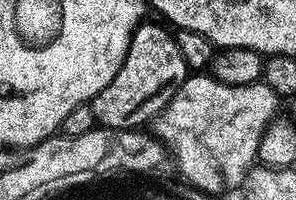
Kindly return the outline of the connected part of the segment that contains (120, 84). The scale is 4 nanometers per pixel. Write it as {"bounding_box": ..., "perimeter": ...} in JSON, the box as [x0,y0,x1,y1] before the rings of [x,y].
{"bounding_box":[89,20,188,132],"perimeter":[[[147,20],[135,29],[135,35],[131,38],[127,55],[117,76],[113,76],[107,87],[96,98],[91,99],[89,105],[93,108],[93,116],[100,127],[111,132],[130,127],[131,117],[150,98],[157,97],[167,85],[170,87],[172,84],[178,84],[188,77],[187,61],[181,56],[172,31],[166,25],[163,26],[154,26]]]}

